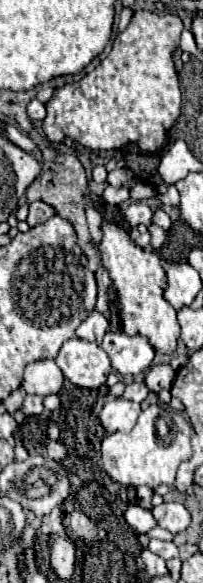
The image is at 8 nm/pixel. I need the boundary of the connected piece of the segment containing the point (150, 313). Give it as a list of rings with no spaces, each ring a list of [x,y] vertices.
[[[103,221],[101,231],[103,231],[103,239],[95,245],[101,253],[103,267],[109,271],[113,289],[117,291],[117,297],[119,297],[123,331],[127,335],[139,333],[147,337],[149,343],[161,353],[167,353],[167,355],[173,353],[179,339],[179,323],[177,323],[175,309],[163,299],[163,283],[167,283],[167,279],[165,279],[165,269],[161,265],[159,255],[135,245],[129,233],[115,223]]]

